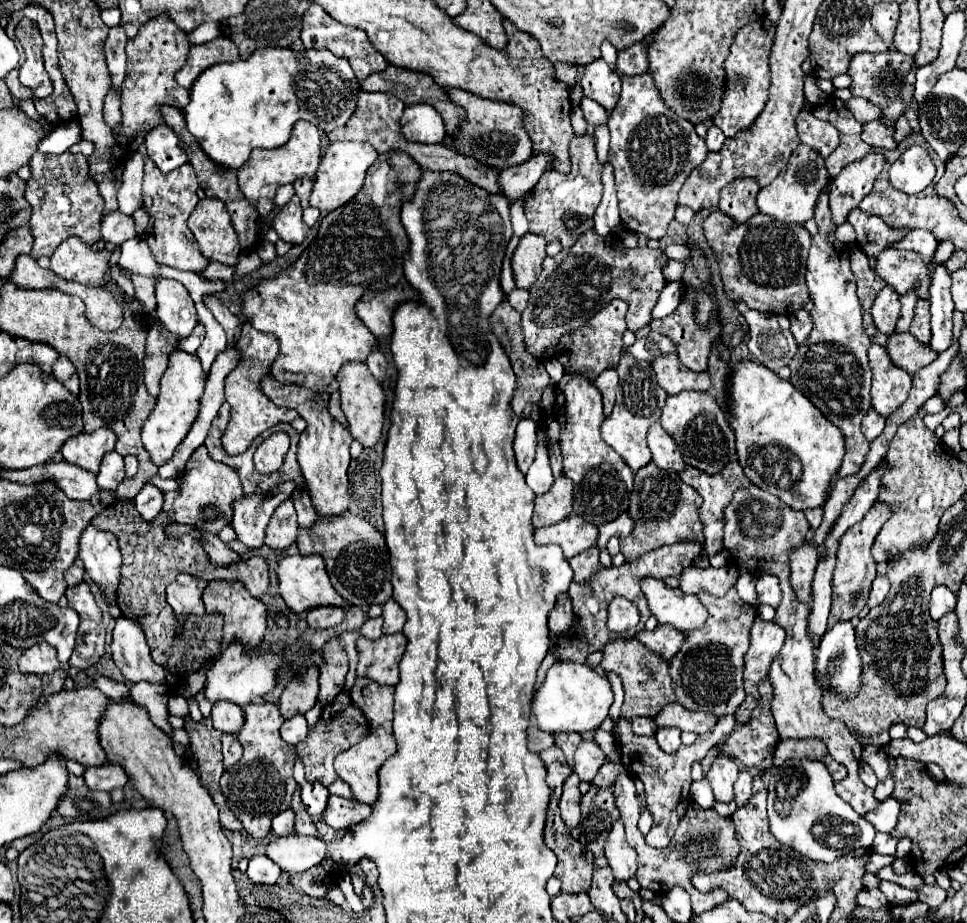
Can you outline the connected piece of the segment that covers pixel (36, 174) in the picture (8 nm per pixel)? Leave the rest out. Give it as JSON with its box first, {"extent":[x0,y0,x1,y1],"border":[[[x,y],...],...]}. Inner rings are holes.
{"extent":[25,152,103,258],"border":[[[35,152],[31,162],[31,178],[27,180],[27,192],[25,192],[25,198],[27,202],[31,204],[33,212],[31,212],[31,220],[29,220],[29,228],[31,228],[31,234],[35,238],[35,244],[33,244],[33,250],[31,250],[31,256],[33,258],[39,258],[39,256],[51,256],[57,246],[67,240],[69,236],[79,236],[85,244],[93,246],[99,238],[101,238],[101,212],[103,212],[103,198],[99,196],[99,190],[97,190],[97,184],[89,180],[89,174],[87,174],[87,158],[83,154],[71,154],[71,152],[63,152],[59,156],[55,154],[41,154],[41,152]]]}

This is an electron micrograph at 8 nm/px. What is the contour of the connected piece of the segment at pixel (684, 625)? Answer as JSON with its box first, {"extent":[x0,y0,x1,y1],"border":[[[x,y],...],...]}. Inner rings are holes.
{"extent":[641,578,707,636],"border":[[[655,578],[643,580],[641,590],[645,592],[649,610],[657,616],[657,622],[671,624],[685,636],[695,632],[695,628],[701,628],[707,620],[707,608],[703,608],[697,596],[683,594],[679,588],[671,590]]]}

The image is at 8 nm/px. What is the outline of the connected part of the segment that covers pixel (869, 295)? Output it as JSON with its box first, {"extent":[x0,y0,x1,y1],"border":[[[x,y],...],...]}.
{"extent":[849,250,885,336],"border":[[[853,250],[849,260],[851,260],[853,276],[857,280],[857,298],[859,298],[861,308],[863,308],[863,328],[865,328],[867,336],[873,336],[877,332],[877,328],[873,324],[869,310],[873,306],[873,300],[877,298],[877,294],[881,292],[881,288],[885,284],[879,280],[879,276],[875,276],[875,272],[869,266],[869,258],[861,250]]]}

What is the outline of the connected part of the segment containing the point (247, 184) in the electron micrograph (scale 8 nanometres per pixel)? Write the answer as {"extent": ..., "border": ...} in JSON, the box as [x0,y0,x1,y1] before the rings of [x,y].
{"extent":[237,120,321,216],"border":[[[299,120],[293,126],[291,140],[275,150],[253,150],[249,160],[237,170],[239,188],[251,206],[257,208],[261,216],[267,216],[273,210],[273,198],[279,186],[293,184],[299,178],[313,178],[321,162],[321,144],[319,144],[319,130],[305,120]]]}

